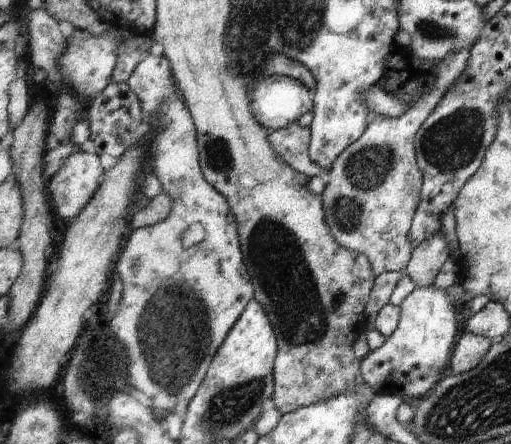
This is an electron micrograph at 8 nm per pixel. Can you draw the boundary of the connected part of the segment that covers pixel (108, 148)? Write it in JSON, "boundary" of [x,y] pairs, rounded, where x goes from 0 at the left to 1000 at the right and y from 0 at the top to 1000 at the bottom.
{"boundary":[[[215,187],[170,243],[176,282],[174,320],[192,347],[235,356],[245,338],[264,329],[264,320],[280,318],[280,255],[272,221],[256,205],[247,187]]]}

